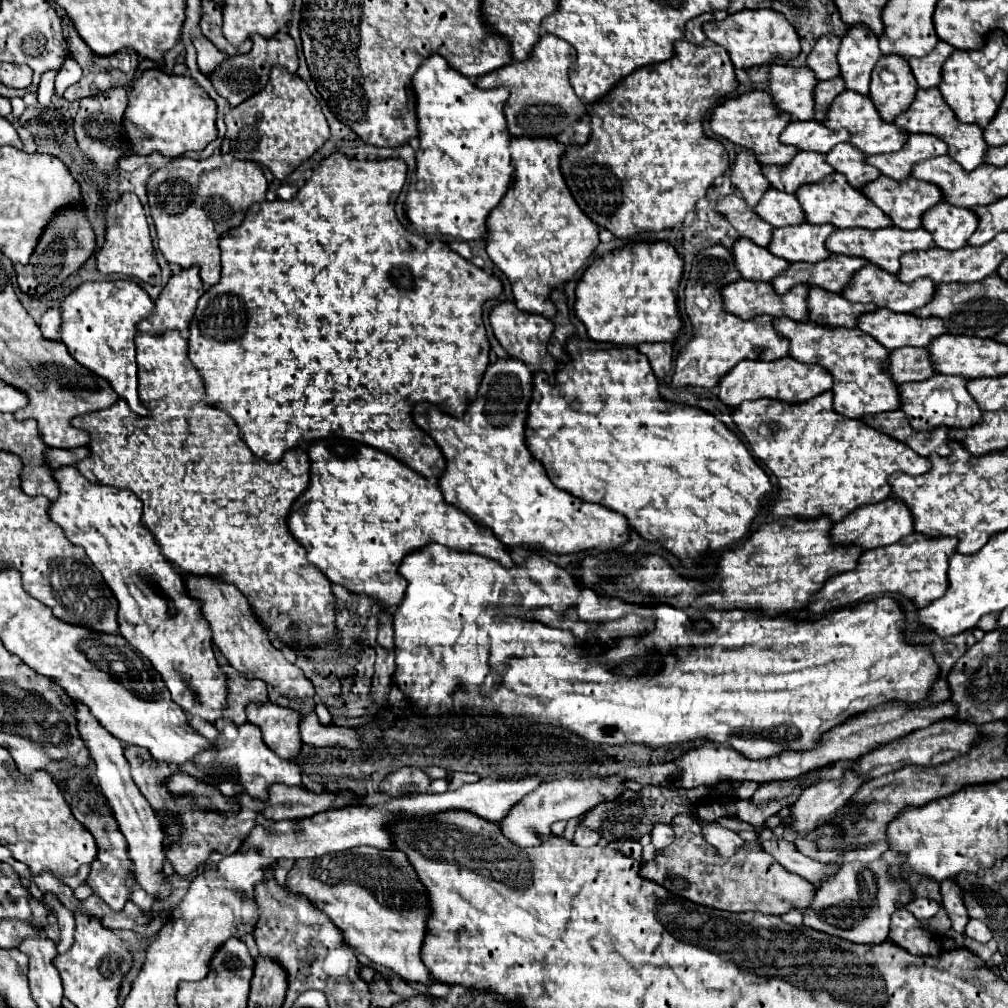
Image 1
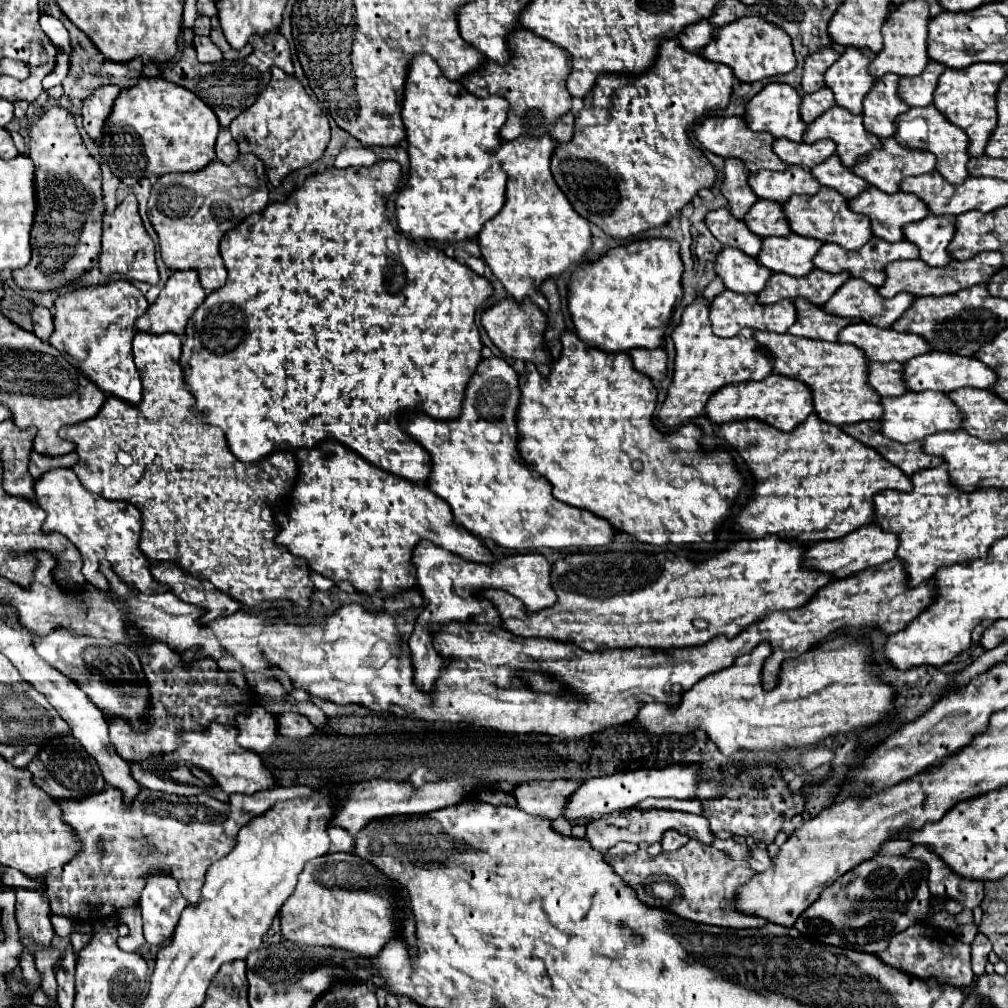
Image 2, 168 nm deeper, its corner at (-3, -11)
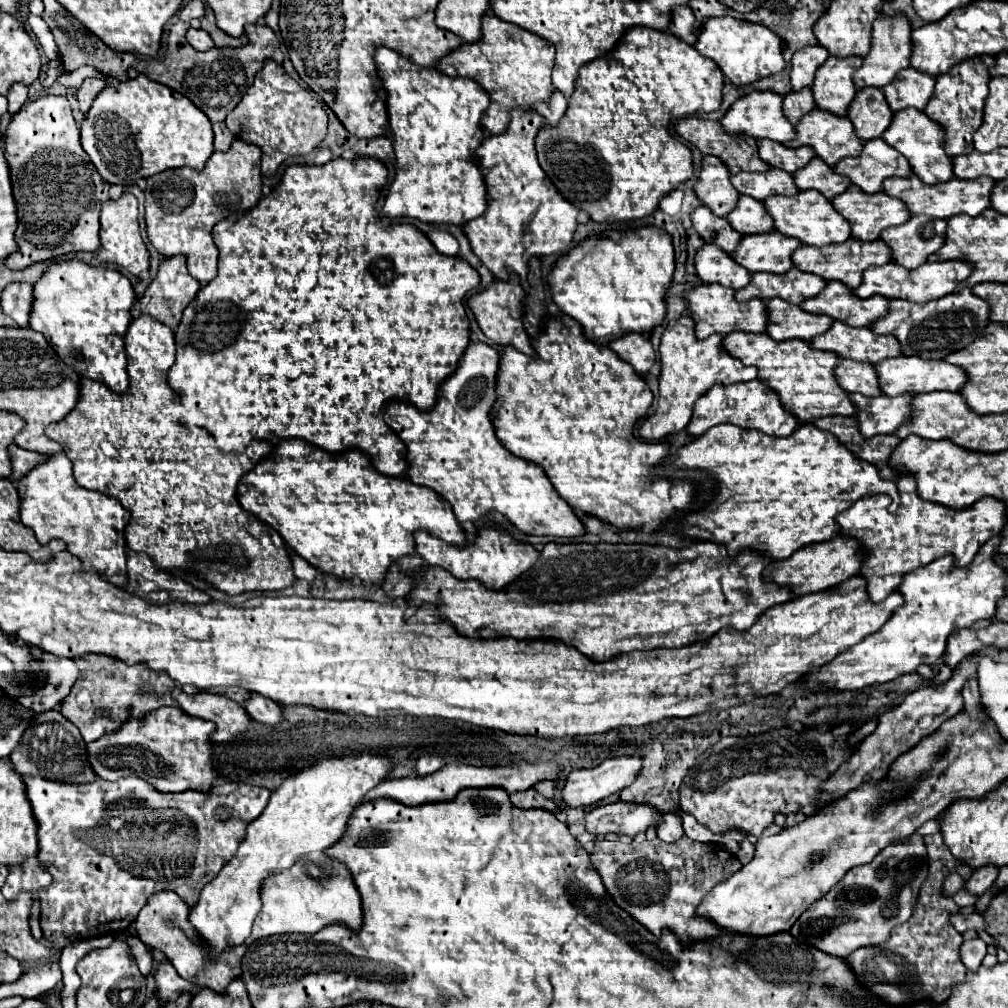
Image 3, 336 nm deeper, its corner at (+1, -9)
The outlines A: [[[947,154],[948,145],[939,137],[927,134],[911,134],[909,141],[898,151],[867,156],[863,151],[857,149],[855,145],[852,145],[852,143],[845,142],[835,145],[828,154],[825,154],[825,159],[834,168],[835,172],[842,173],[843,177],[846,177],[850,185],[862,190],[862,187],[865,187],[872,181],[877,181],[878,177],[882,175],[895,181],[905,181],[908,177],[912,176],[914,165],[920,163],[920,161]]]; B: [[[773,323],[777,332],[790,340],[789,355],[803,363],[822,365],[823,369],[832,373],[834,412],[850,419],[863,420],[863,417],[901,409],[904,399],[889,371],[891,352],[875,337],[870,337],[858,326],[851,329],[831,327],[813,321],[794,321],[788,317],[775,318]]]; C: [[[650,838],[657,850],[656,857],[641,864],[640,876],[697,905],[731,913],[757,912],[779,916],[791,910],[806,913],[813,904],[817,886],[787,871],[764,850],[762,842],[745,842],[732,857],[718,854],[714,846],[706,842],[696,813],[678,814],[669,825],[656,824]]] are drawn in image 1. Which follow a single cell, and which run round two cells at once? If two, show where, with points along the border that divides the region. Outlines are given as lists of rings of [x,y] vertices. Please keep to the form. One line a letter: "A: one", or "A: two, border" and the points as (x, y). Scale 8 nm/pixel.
A: two, border (866, 155), (865, 160), (882, 174)
B: one
C: two, border (669, 824), (673, 830), (674, 838), (664, 848), (657, 851)

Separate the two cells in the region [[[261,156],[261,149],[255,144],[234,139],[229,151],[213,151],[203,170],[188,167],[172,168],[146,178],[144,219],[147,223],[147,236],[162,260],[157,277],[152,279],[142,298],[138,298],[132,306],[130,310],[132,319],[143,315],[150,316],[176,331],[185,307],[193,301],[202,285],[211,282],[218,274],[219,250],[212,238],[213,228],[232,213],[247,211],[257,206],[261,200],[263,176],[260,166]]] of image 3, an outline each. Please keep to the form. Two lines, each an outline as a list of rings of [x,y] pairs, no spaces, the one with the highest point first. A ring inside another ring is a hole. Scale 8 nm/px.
[[[234,139],[229,151],[213,151],[203,170],[188,167],[172,168],[146,178],[144,219],[147,223],[147,236],[150,244],[162,258],[183,255],[189,263],[189,275],[202,285],[208,284],[217,276],[219,250],[212,238],[212,230],[222,219],[230,217],[232,213],[247,211],[257,206],[261,200],[263,176],[261,156],[261,149],[255,144]]]
[[[183,255],[162,258],[156,276],[143,293],[142,298],[138,298],[132,306],[131,317],[134,319],[143,315],[150,316],[176,331],[185,307],[193,301],[202,284],[189,275],[189,263]]]

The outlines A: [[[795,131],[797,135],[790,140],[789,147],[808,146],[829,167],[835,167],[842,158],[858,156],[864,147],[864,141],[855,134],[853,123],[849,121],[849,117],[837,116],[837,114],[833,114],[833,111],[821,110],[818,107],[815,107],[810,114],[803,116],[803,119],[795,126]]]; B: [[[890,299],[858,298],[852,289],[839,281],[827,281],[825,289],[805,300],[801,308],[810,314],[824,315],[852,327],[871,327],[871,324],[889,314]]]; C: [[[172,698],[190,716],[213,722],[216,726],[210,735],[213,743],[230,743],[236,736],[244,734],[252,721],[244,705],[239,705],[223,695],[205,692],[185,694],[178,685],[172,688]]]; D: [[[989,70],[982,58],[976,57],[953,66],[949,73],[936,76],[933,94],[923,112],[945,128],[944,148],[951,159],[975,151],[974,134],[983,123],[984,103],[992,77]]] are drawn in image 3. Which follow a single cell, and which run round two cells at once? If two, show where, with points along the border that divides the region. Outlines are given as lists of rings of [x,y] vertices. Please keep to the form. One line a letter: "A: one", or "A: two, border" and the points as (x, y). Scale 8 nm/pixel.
A: one
B: one
C: one
D: one

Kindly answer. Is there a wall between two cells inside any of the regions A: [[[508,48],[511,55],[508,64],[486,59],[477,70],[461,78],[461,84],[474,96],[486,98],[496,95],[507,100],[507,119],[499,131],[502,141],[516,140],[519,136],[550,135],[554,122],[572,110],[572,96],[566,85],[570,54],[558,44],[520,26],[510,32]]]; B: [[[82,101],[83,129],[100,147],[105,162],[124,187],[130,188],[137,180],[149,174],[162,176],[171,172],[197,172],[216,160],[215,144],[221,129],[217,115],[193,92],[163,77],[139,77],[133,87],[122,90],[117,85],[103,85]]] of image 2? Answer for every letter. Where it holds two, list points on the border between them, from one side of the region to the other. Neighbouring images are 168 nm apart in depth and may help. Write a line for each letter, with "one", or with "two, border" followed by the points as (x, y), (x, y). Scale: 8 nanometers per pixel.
A: one
B: two, border (120, 89), (112, 101), (112, 107), (102, 125), (100, 146)

